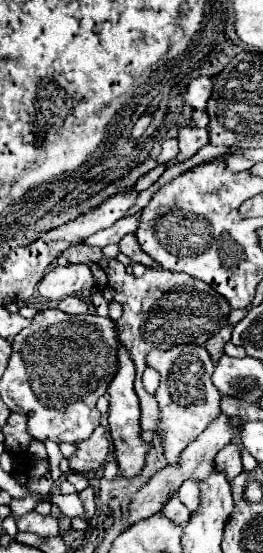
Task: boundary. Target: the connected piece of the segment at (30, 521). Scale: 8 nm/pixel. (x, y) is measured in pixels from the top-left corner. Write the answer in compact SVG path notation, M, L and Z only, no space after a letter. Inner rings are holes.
M28 512L20 518L16 518L16 526L22 532L34 532L40 536L56 536L58 534L58 522L54 516L40 516L38 512Z

